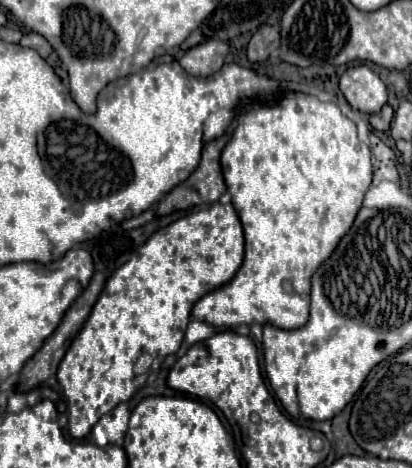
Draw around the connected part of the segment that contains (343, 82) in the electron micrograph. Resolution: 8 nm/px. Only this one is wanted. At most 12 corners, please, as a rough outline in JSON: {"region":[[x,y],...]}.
{"region":[[366,66],[340,76],[354,110],[376,114],[388,100],[384,82]]}

